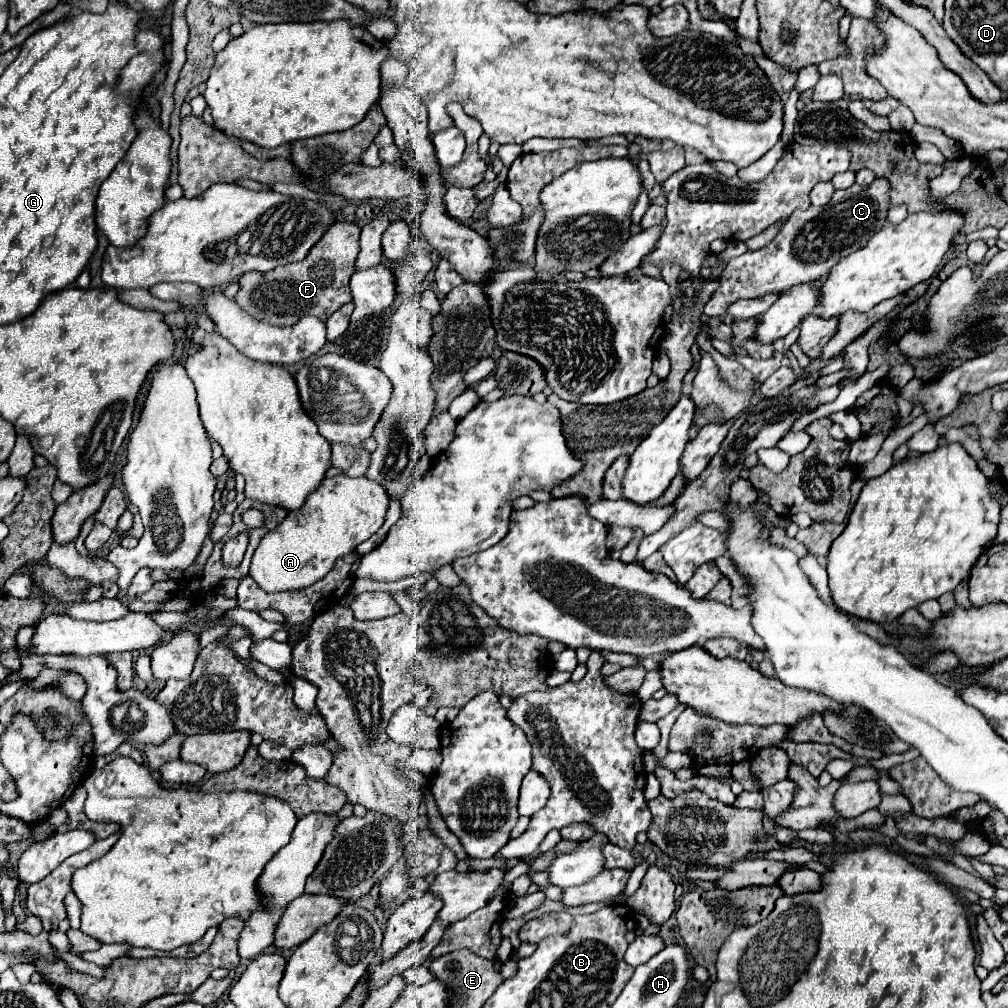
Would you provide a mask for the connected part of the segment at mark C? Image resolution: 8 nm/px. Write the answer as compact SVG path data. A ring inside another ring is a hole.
M876 178L868 188L864 188L860 184L852 184L846 190L836 190L826 206L820 206L820 208L810 206L808 210L794 212L768 246L764 246L760 250L750 250L750 252L730 260L722 268L720 278L718 278L720 286L714 290L714 296L710 296L710 300L706 302L704 314L706 316L724 316L728 304L732 304L738 298L760 298L766 294L782 294L800 282L822 280L838 264L838 260L846 258L850 252L856 252L858 248L864 248L868 244L870 236L874 236L874 232L878 232L886 224L888 210L890 210L890 182L886 178Z

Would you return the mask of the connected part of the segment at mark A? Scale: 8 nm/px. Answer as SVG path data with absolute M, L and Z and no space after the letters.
M346 474L326 478L298 512L288 512L284 522L260 540L252 556L250 578L264 592L308 588L308 584L322 580L338 558L354 552L360 542L368 540L382 526L386 510L388 494L380 484Z

